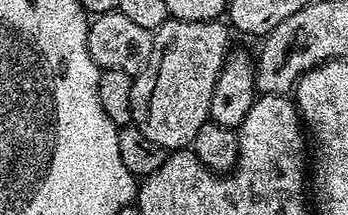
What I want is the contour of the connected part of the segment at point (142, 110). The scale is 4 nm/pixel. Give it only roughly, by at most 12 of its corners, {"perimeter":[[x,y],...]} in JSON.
{"perimeter":[[169,18],[131,82],[131,124],[190,149],[232,47]]}

